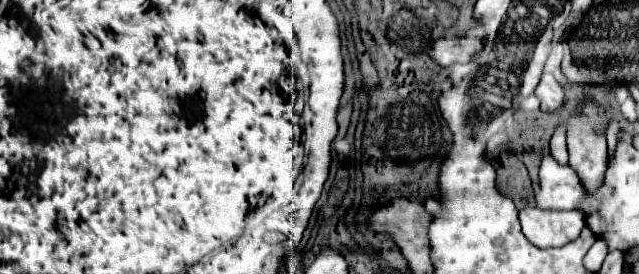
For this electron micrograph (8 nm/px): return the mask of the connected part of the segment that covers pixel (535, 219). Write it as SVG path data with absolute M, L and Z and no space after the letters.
M526 207L518 213L524 237L540 249L562 247L580 237L584 215L580 211L544 211Z

